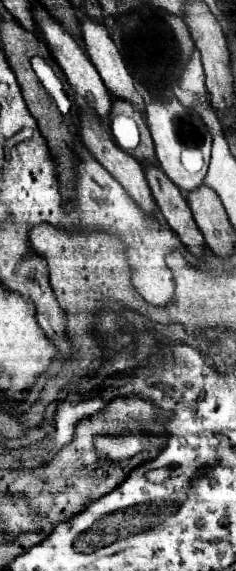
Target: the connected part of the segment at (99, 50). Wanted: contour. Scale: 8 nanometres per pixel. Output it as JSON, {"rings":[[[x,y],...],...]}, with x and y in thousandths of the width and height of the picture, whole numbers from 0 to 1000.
{"rings":[[[356,32],[347,63],[356,63],[356,81],[373,91],[373,102],[407,116],[458,161],[483,172],[551,179],[585,196],[602,196],[610,175],[585,165],[585,158],[568,154],[568,140],[542,130],[542,123],[517,109],[517,98],[508,98],[492,77],[466,70],[449,49],[432,42],[407,42],[381,32]]]}

